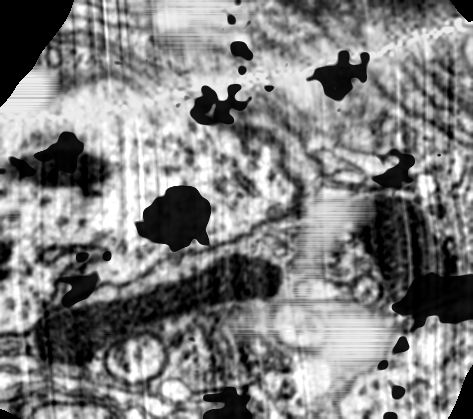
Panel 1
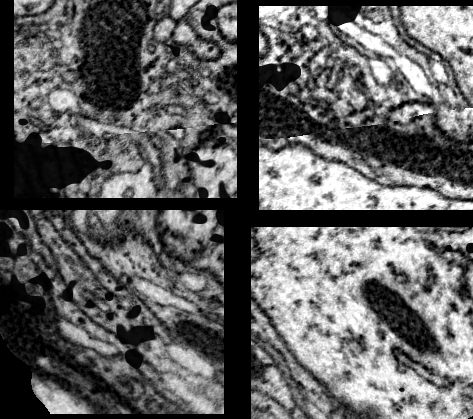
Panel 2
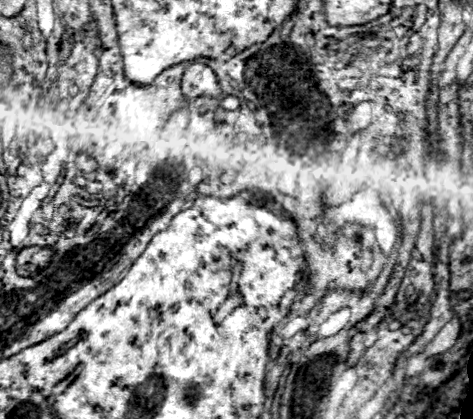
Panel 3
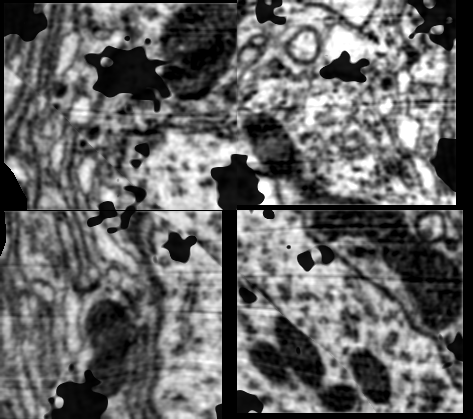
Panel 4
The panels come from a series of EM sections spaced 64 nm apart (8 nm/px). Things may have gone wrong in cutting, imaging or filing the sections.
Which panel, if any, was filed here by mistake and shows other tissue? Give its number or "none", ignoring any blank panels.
none

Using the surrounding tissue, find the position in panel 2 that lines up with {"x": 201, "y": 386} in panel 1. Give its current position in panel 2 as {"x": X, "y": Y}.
{"x": 358, "y": 60}

